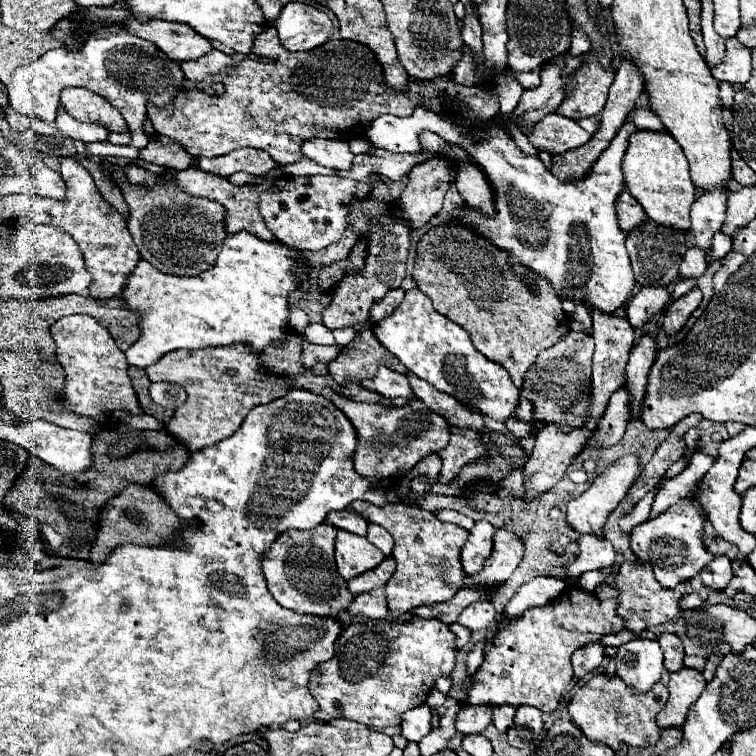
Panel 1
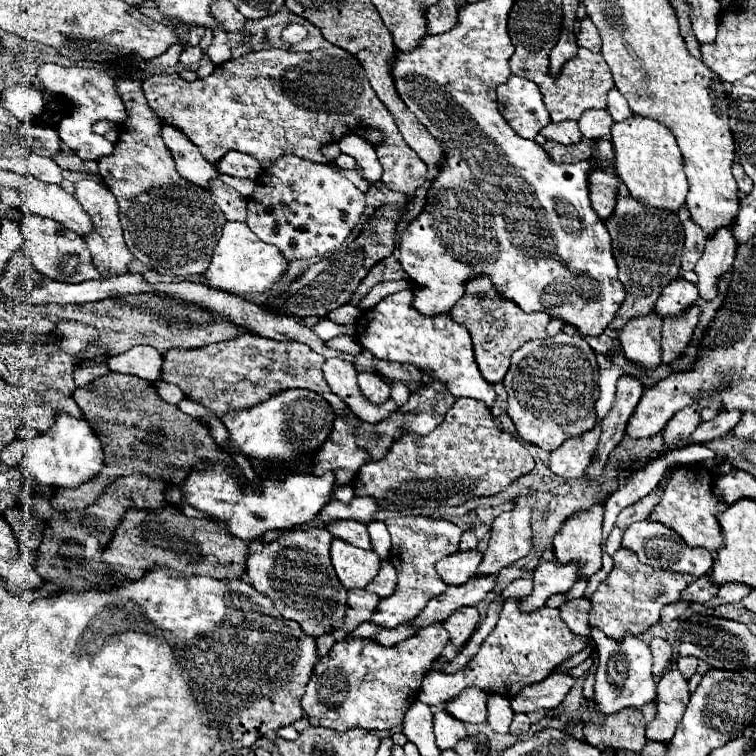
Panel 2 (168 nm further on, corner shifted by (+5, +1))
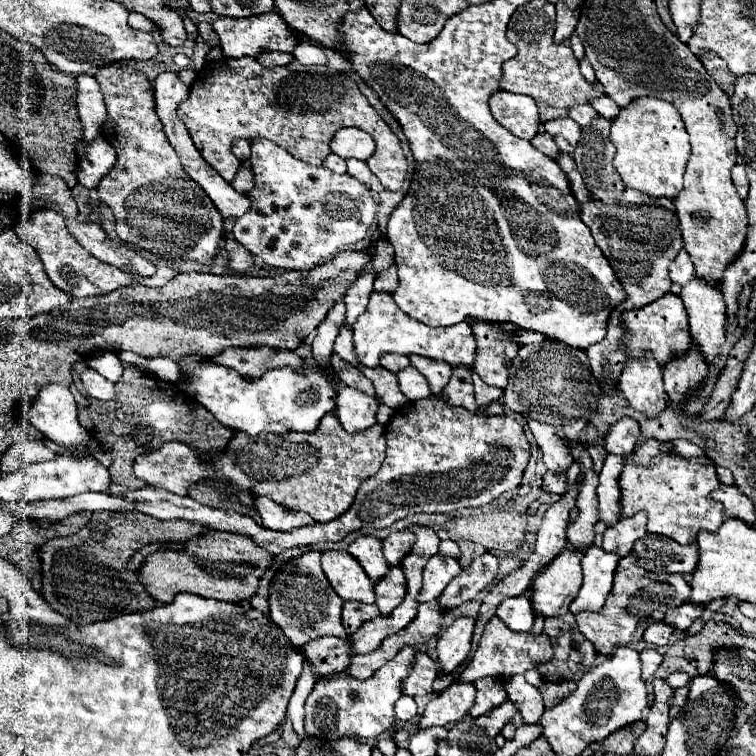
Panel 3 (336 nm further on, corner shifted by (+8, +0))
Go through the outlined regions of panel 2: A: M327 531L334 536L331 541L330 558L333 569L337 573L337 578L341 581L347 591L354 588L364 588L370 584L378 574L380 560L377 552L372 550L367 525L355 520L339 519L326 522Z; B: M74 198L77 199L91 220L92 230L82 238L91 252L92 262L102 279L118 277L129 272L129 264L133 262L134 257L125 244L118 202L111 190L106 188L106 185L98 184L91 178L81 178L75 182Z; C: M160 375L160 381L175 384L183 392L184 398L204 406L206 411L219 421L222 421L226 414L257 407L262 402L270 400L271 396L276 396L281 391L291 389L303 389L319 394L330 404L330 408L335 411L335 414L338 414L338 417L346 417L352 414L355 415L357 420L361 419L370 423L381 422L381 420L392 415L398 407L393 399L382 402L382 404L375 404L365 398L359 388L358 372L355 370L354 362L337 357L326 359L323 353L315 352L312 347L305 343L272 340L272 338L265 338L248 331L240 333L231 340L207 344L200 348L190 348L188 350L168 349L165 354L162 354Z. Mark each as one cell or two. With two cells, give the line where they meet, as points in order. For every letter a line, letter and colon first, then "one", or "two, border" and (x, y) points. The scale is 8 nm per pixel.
A: two, border (334, 537), (344, 539), (359, 547), (371, 549)
B: one
C: two, border (326, 359), (321, 368), (324, 380), (330, 389), (350, 409), (351, 413)

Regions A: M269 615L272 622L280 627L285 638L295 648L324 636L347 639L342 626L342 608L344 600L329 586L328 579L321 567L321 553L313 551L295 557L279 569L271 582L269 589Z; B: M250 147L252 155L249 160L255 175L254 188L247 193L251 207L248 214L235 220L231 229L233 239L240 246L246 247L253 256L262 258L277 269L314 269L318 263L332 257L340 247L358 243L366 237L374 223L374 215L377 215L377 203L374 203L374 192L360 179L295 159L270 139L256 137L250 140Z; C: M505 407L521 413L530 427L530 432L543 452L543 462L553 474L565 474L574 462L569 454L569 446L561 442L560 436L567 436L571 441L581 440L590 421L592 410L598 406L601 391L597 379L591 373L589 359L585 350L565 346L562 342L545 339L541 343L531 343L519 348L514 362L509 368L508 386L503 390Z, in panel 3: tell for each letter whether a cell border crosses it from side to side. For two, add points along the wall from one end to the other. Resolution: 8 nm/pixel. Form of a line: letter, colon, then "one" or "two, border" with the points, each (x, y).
A: one
B: one
C: one

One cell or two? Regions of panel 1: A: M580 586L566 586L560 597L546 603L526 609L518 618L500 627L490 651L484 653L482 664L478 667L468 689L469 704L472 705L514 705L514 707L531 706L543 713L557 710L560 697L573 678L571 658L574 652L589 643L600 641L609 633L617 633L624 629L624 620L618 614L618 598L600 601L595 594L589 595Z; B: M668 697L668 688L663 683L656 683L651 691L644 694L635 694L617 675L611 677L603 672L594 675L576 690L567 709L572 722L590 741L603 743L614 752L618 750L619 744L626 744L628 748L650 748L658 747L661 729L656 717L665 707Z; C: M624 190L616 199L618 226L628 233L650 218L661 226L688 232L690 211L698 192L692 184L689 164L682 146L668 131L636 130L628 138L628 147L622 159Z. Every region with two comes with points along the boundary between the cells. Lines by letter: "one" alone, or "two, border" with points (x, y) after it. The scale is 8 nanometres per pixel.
A: one
B: one
C: two, border (626, 187), (637, 202), (647, 217)

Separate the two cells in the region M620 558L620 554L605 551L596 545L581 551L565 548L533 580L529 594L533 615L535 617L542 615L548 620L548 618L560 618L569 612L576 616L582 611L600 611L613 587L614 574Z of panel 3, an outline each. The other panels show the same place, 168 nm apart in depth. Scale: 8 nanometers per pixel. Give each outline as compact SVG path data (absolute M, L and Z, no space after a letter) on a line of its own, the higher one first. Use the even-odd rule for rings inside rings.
M596 545L585 550L584 556L581 556L581 588L576 599L572 600L569 612L576 616L582 611L598 612L602 609L613 587L620 558L620 554Z
M568 547L556 556L556 559L549 563L541 573L534 578L530 588L529 602L535 617L560 618L561 615L567 615L572 600L576 599L583 580L581 571L581 556L584 556L585 550L571 550Z

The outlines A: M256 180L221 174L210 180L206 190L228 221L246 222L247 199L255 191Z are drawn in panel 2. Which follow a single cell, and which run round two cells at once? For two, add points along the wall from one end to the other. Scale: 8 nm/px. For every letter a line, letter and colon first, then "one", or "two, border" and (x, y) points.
A: two, border (218, 179), (234, 187), (247, 198)

